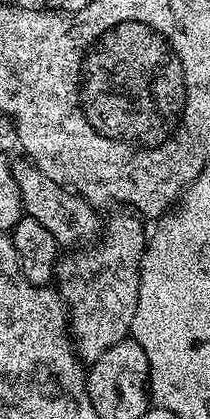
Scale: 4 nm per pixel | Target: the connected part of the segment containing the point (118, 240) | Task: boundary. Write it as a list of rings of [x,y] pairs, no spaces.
[[[127,210],[106,217],[101,235],[94,244],[82,250],[60,255],[55,264],[54,287],[67,305],[69,335],[75,345],[75,355],[84,362],[101,358],[109,346],[128,339],[133,314],[137,314],[139,293],[139,263],[147,246],[148,233],[143,233],[144,221]]]

